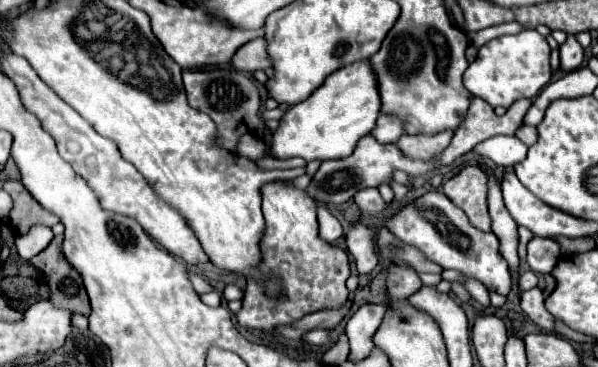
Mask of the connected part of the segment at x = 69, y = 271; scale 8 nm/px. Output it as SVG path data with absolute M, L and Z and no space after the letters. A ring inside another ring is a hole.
M54 237L50 245L28 263L44 273L50 287L50 301L58 309L68 309L86 317L90 315L90 303L82 279L62 255L62 237Z

